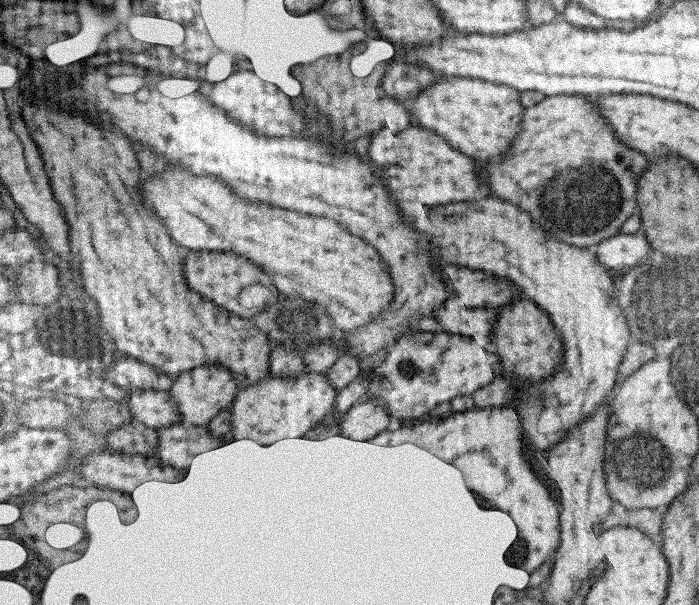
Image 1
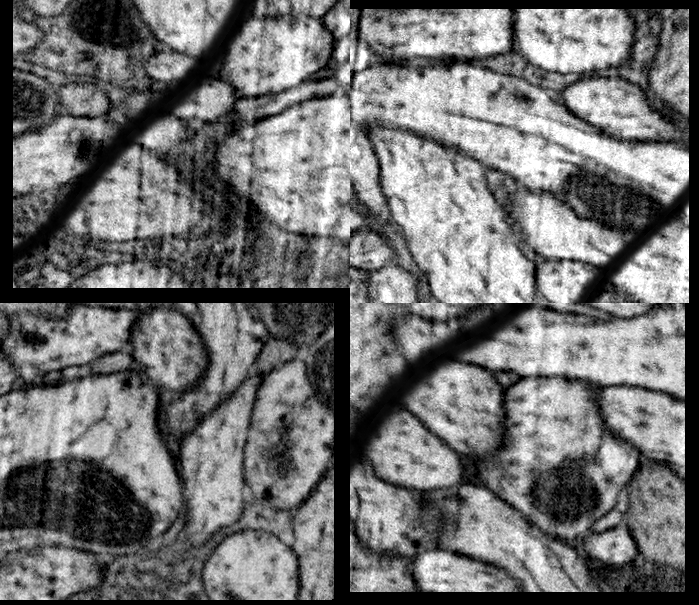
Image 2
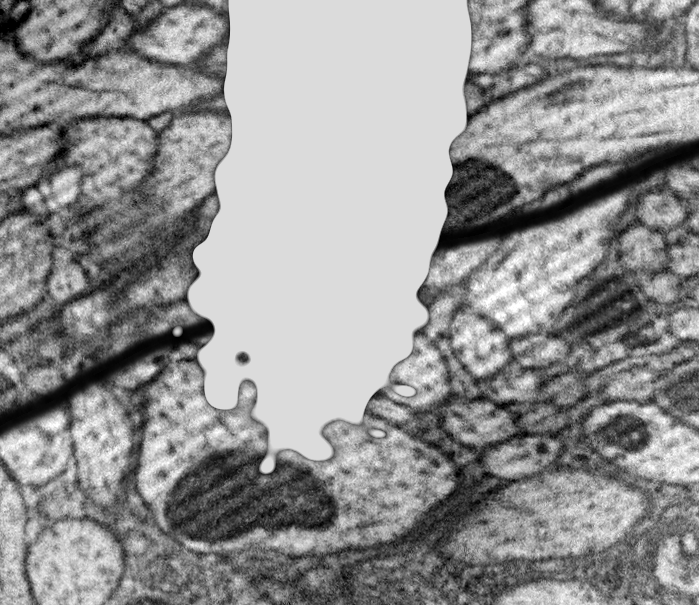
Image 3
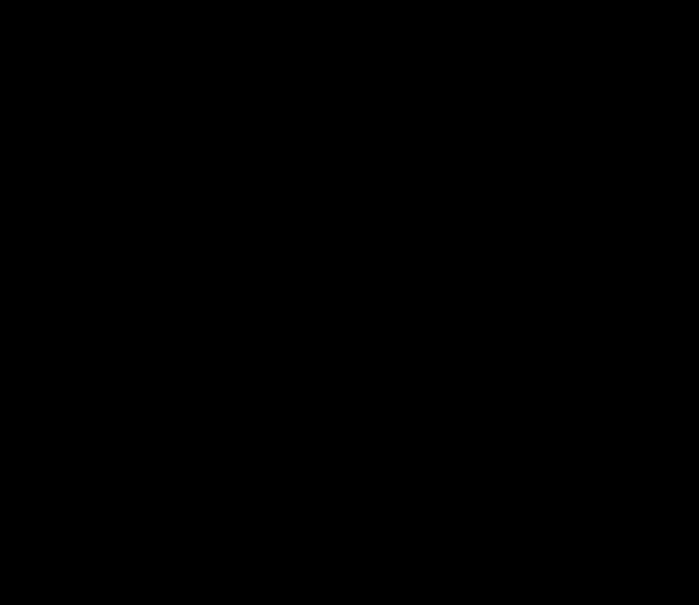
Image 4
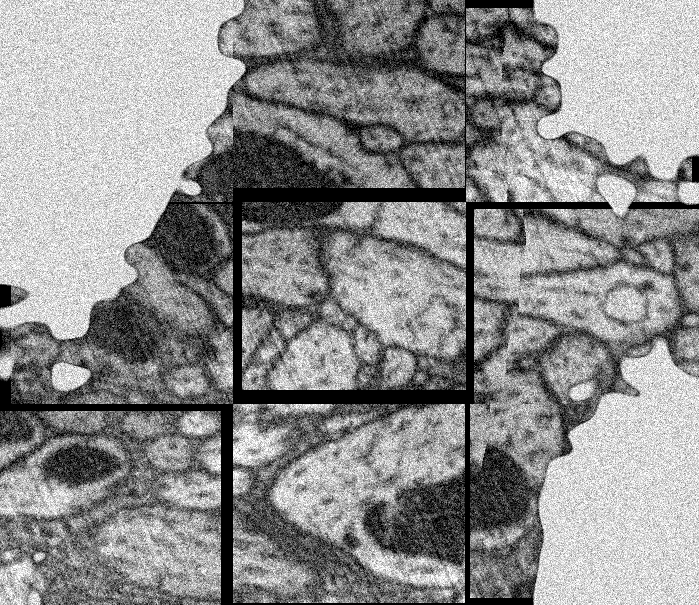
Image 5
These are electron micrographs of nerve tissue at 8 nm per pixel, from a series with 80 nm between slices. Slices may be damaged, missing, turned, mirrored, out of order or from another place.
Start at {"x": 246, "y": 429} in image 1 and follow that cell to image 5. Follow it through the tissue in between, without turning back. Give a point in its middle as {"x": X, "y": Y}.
{"x": 319, "y": 366}

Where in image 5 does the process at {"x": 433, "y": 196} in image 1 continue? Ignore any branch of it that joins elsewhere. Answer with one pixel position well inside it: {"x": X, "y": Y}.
{"x": 453, "y": 174}

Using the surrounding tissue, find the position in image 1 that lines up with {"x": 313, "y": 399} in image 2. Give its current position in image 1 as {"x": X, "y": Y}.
{"x": 678, "y": 396}

